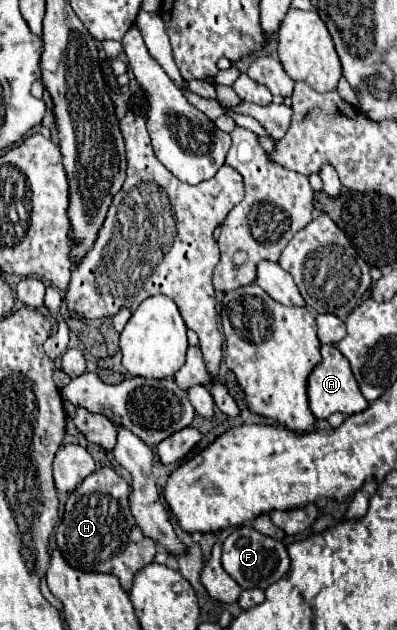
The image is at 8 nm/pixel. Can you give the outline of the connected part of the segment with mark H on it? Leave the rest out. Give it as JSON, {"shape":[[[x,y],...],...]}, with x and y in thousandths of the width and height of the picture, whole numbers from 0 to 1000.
{"shape":[[[280,741],[229,751],[169,792],[164,817],[144,840],[144,871],[164,890],[204,906],[280,910],[325,941],[335,916],[390,884],[395,865],[365,852],[325,811],[325,770]]]}

